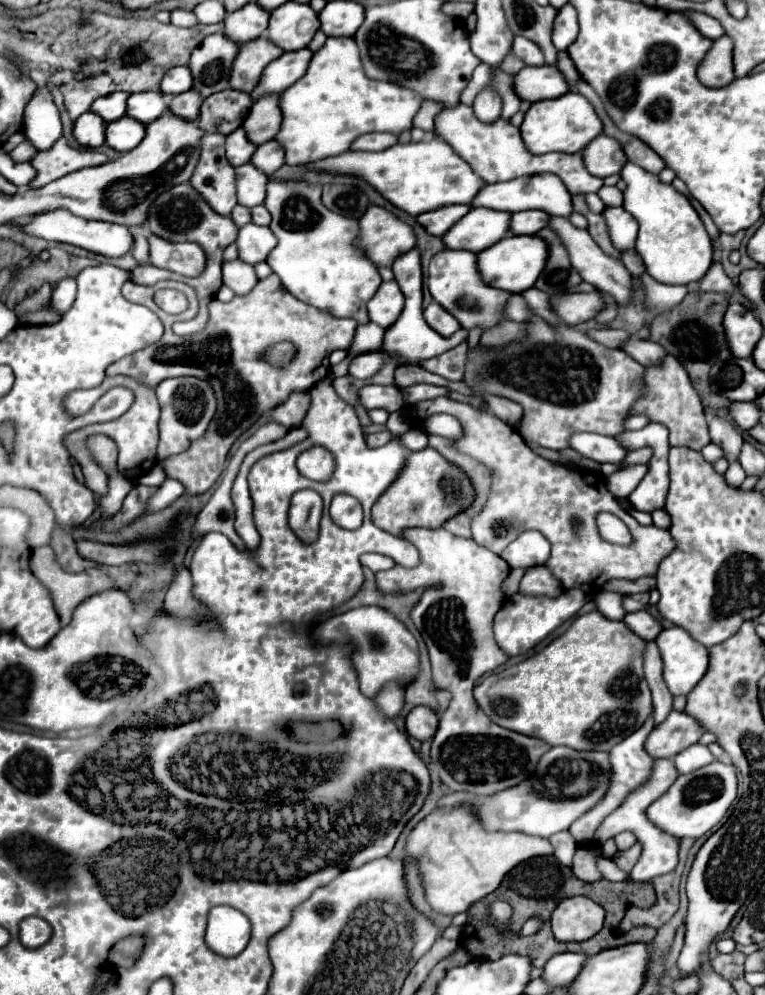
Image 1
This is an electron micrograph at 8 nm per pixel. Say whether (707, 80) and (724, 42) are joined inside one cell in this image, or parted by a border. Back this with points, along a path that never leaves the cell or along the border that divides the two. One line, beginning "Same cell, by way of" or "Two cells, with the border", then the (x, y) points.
Same cell, by way of (718, 61)

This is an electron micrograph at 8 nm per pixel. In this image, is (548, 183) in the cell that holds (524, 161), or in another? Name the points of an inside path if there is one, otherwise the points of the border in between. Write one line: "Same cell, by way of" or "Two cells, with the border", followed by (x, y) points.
Two cells, with the border (485, 183), (504, 183), (512, 181), (514, 178), (552, 173), (561, 178), (568, 192), (572, 195)

